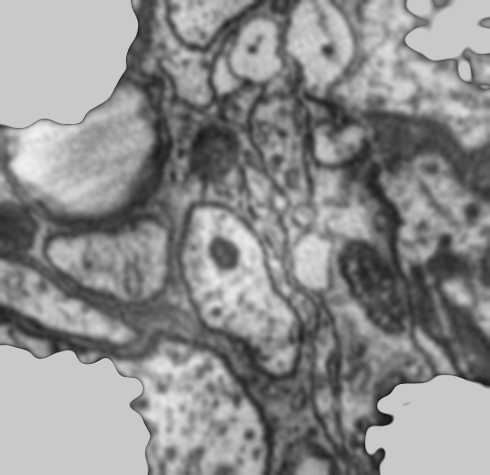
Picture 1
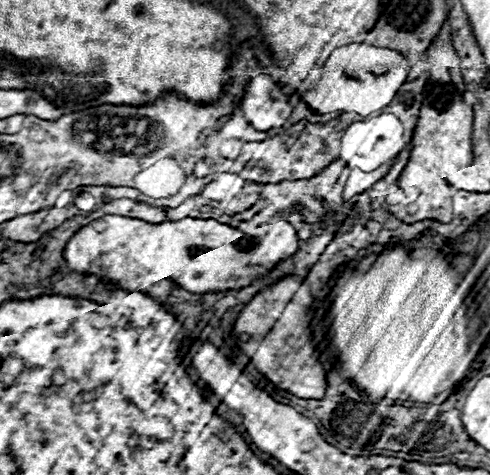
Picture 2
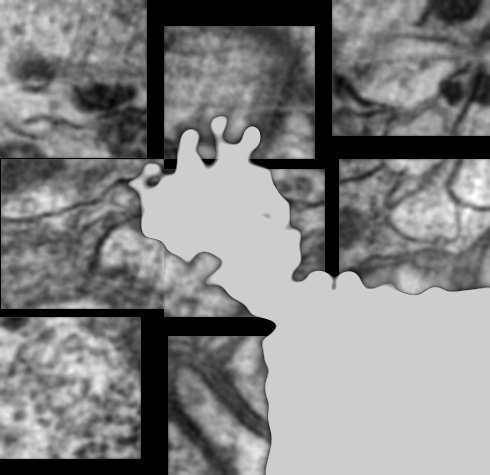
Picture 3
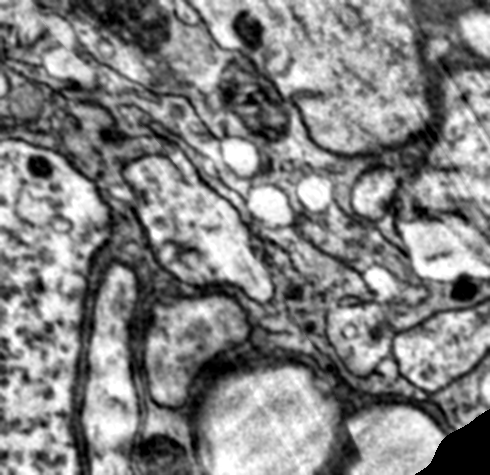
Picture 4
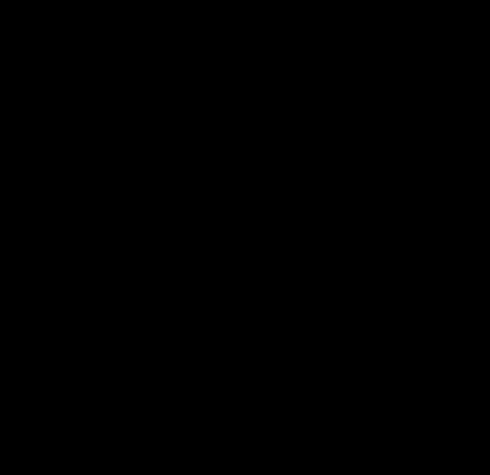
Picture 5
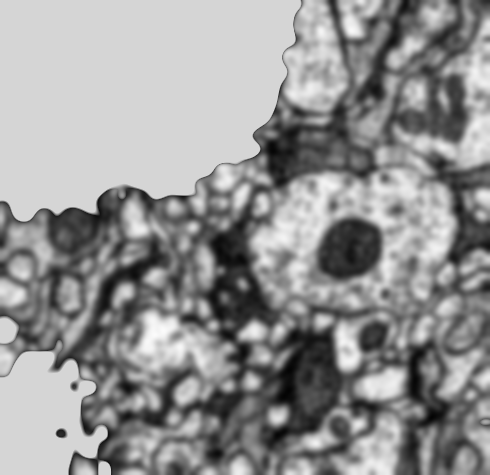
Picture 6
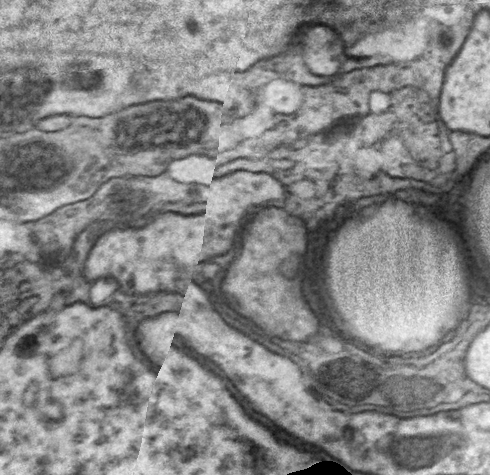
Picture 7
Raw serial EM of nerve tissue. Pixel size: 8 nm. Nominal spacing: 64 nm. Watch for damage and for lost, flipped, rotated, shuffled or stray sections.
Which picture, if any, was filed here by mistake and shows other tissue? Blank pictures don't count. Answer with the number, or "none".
6

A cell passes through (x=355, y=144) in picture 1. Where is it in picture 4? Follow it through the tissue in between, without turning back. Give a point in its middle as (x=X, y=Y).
(x=371, y=195)

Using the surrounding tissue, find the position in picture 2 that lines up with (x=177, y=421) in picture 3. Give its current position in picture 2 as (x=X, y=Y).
(x=186, y=384)

